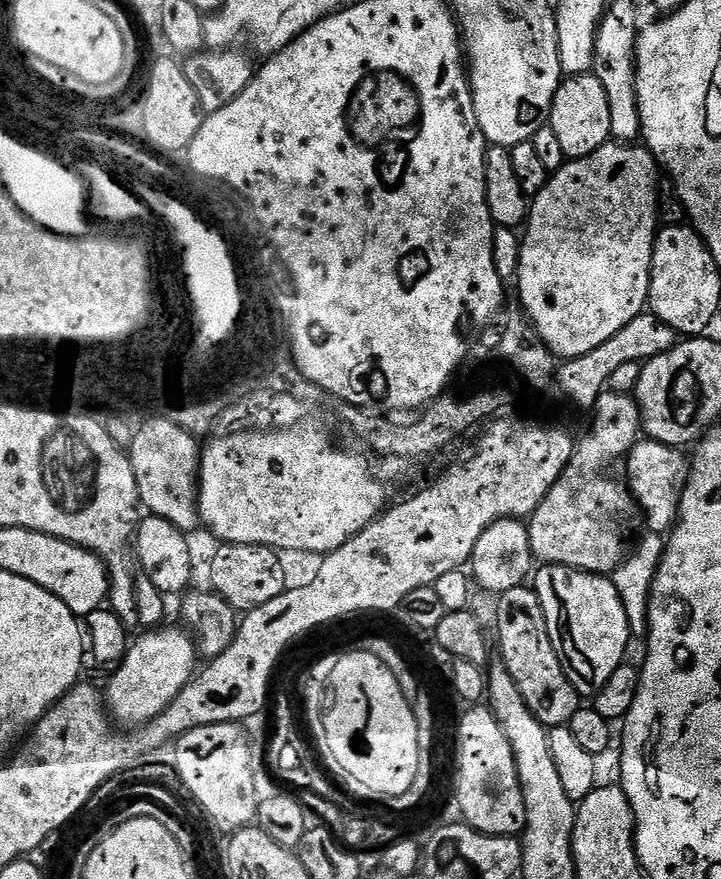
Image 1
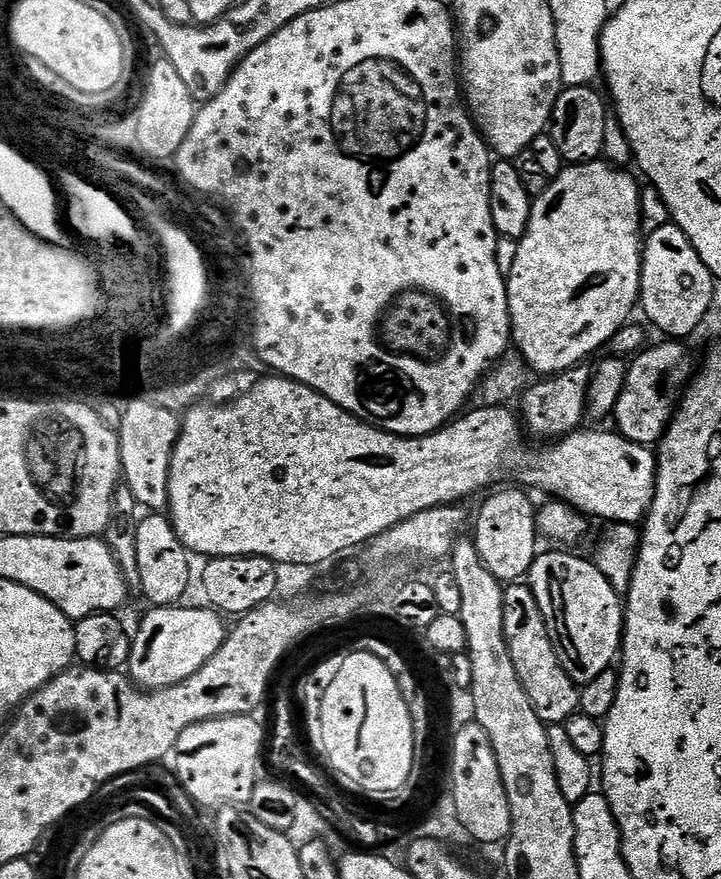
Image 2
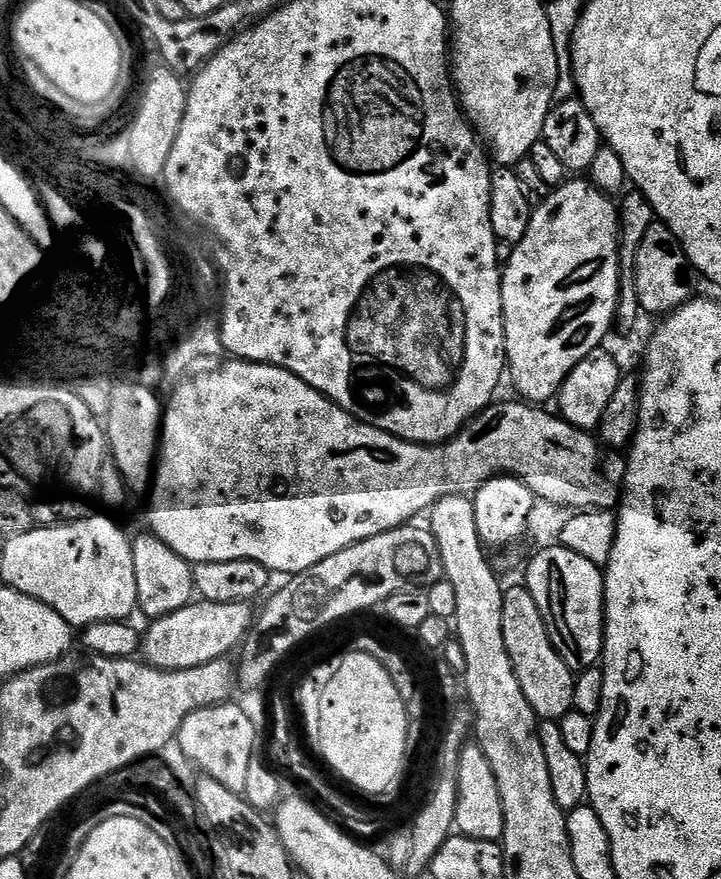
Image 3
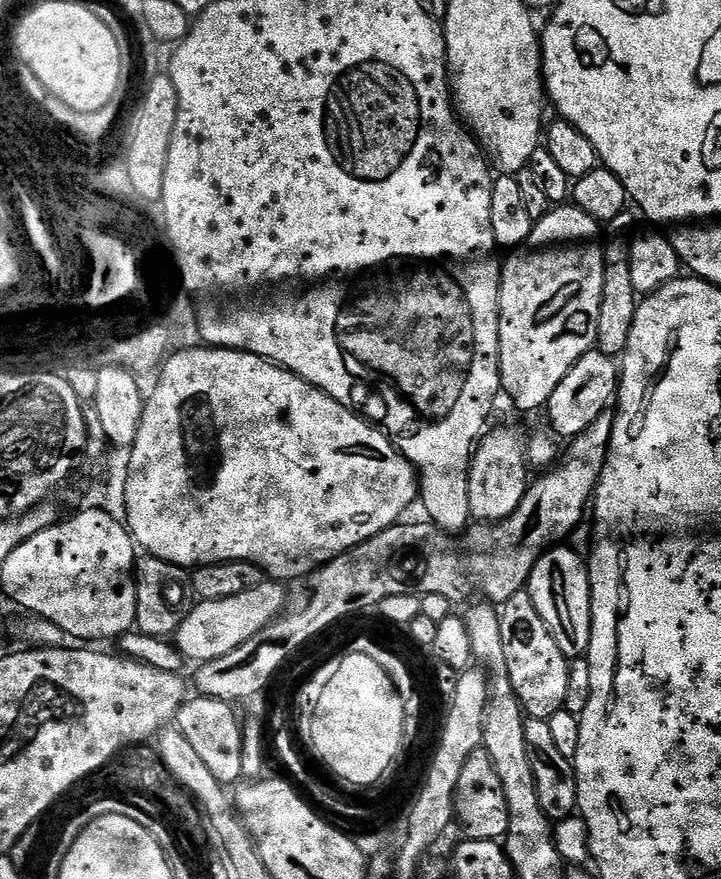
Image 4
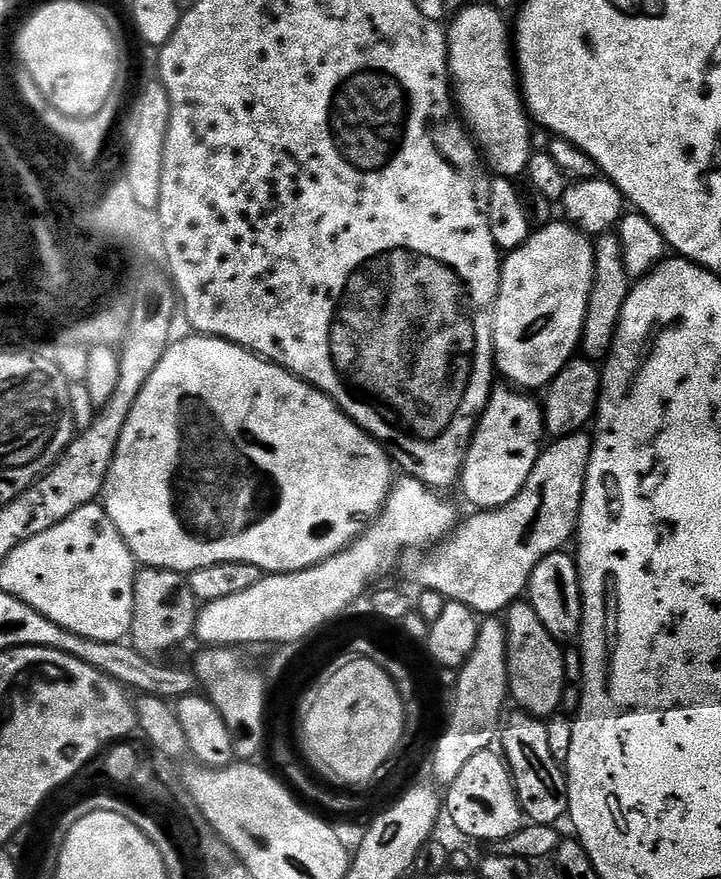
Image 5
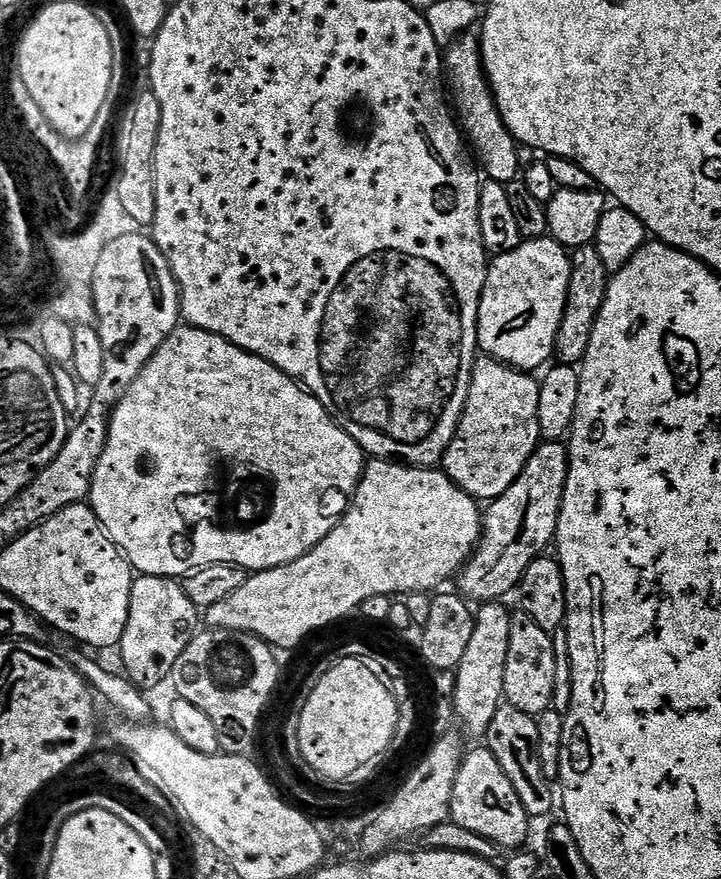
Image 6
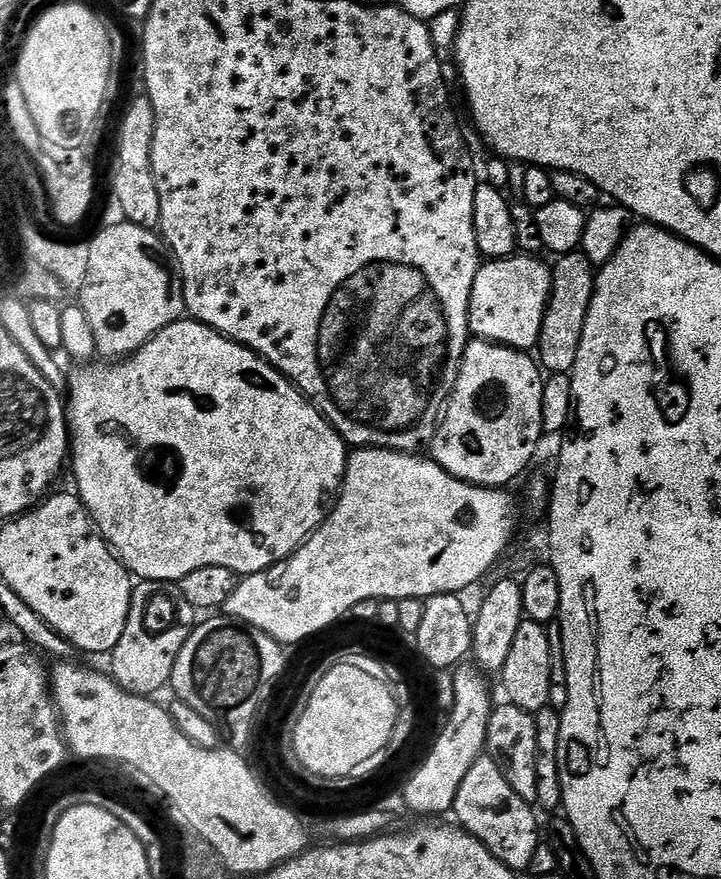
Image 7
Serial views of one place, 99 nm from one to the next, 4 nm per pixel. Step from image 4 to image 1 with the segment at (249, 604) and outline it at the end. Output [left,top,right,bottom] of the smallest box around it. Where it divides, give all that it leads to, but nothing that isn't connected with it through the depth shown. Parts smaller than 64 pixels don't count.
[106,626,198,730]

